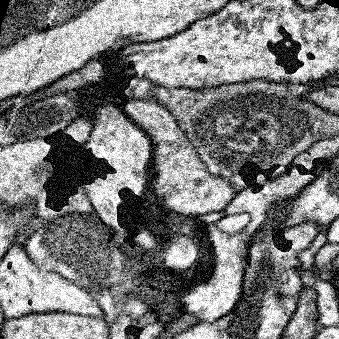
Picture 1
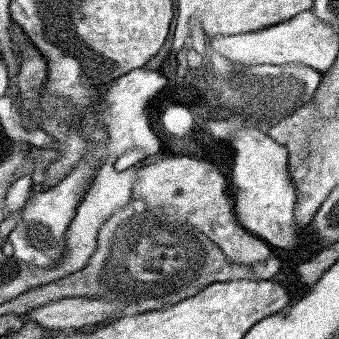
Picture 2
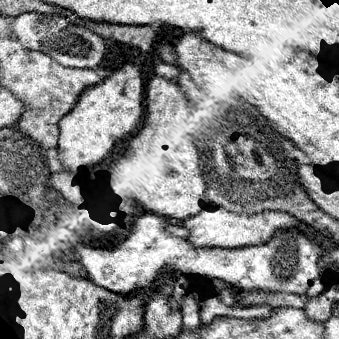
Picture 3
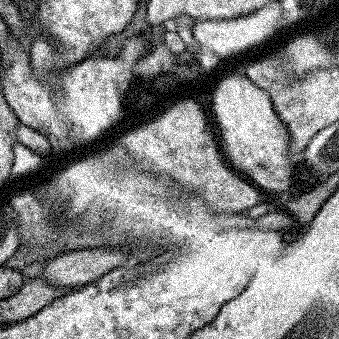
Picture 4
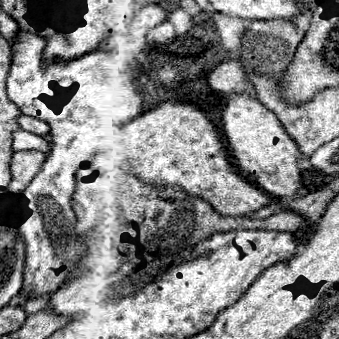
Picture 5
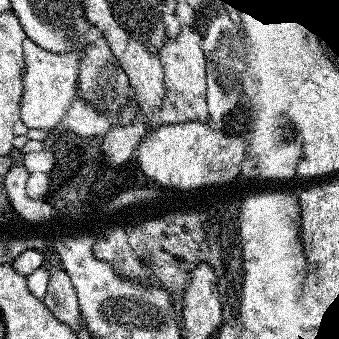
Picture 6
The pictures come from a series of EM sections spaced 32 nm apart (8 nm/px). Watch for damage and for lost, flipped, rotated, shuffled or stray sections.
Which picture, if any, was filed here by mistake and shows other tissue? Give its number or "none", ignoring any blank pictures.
none

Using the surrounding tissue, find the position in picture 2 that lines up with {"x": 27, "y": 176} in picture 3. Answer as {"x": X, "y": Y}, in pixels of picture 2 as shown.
{"x": 254, "y": 97}

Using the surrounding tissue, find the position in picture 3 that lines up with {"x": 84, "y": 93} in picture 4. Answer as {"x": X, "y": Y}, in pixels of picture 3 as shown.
{"x": 126, "y": 278}

